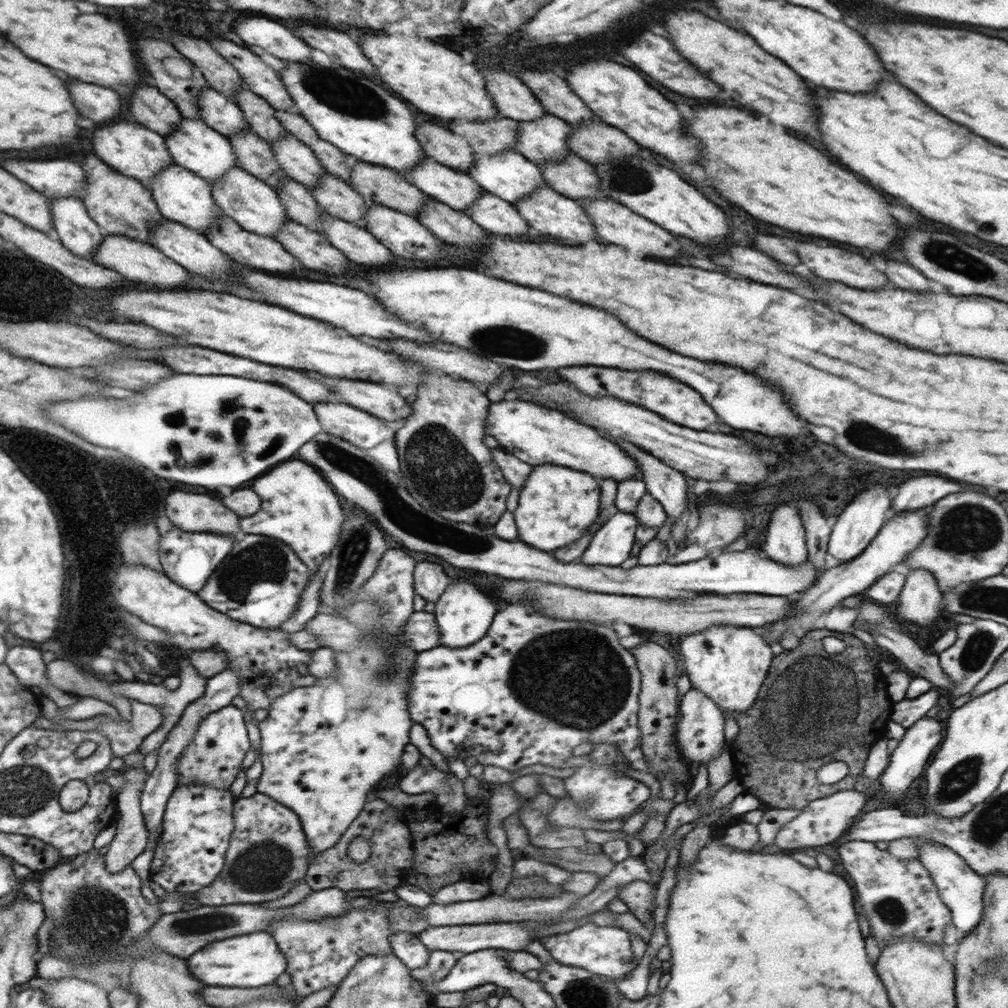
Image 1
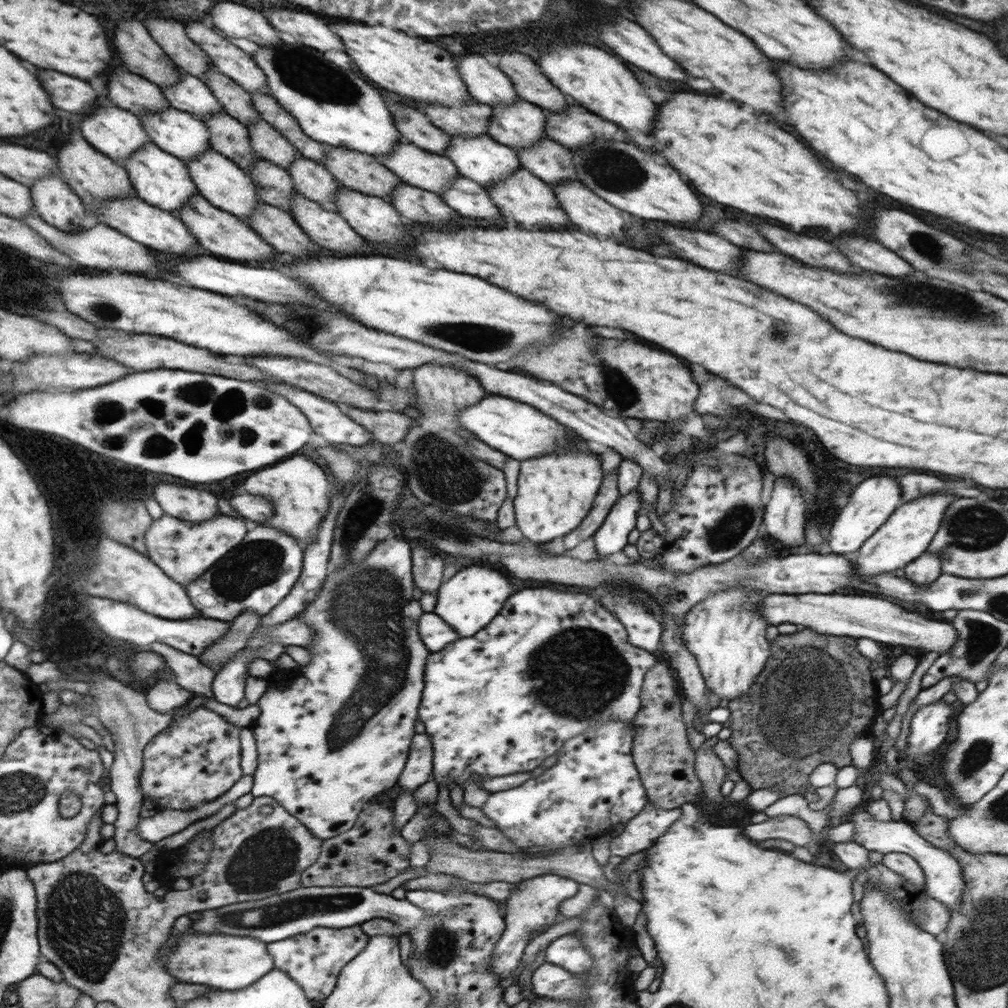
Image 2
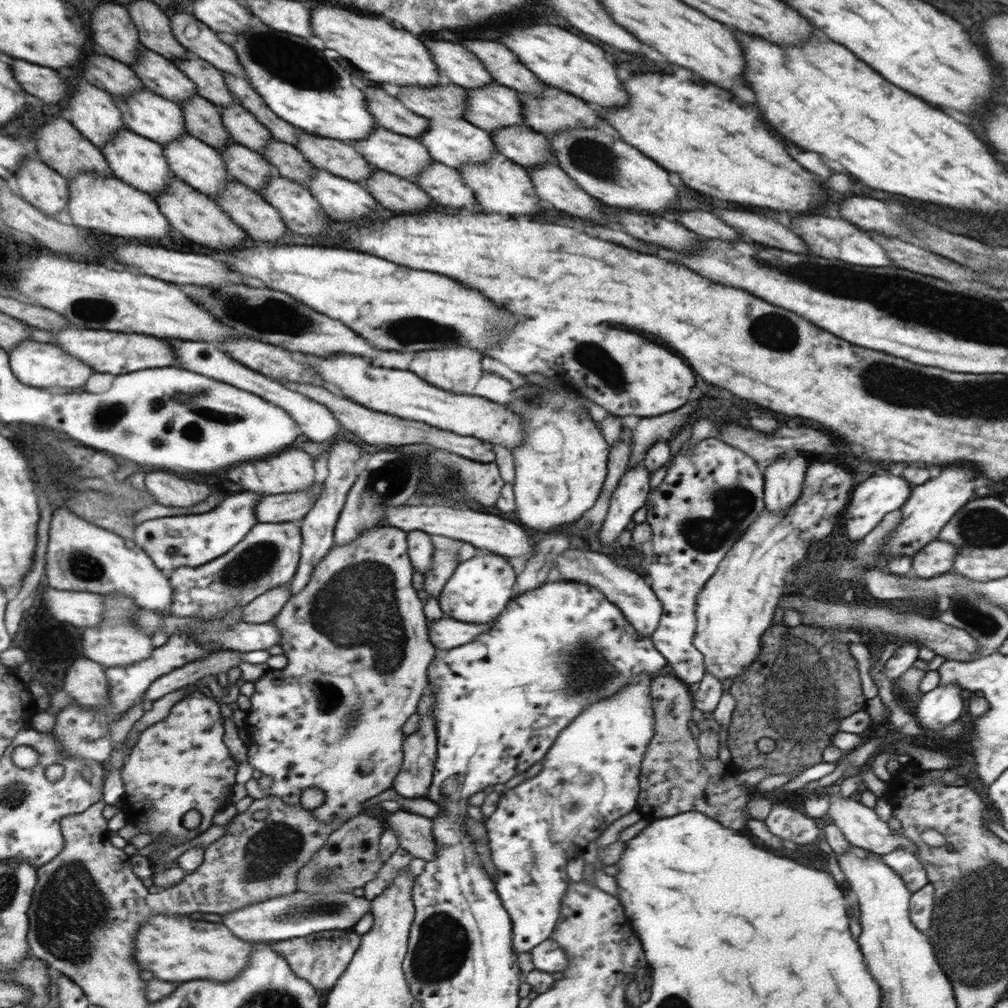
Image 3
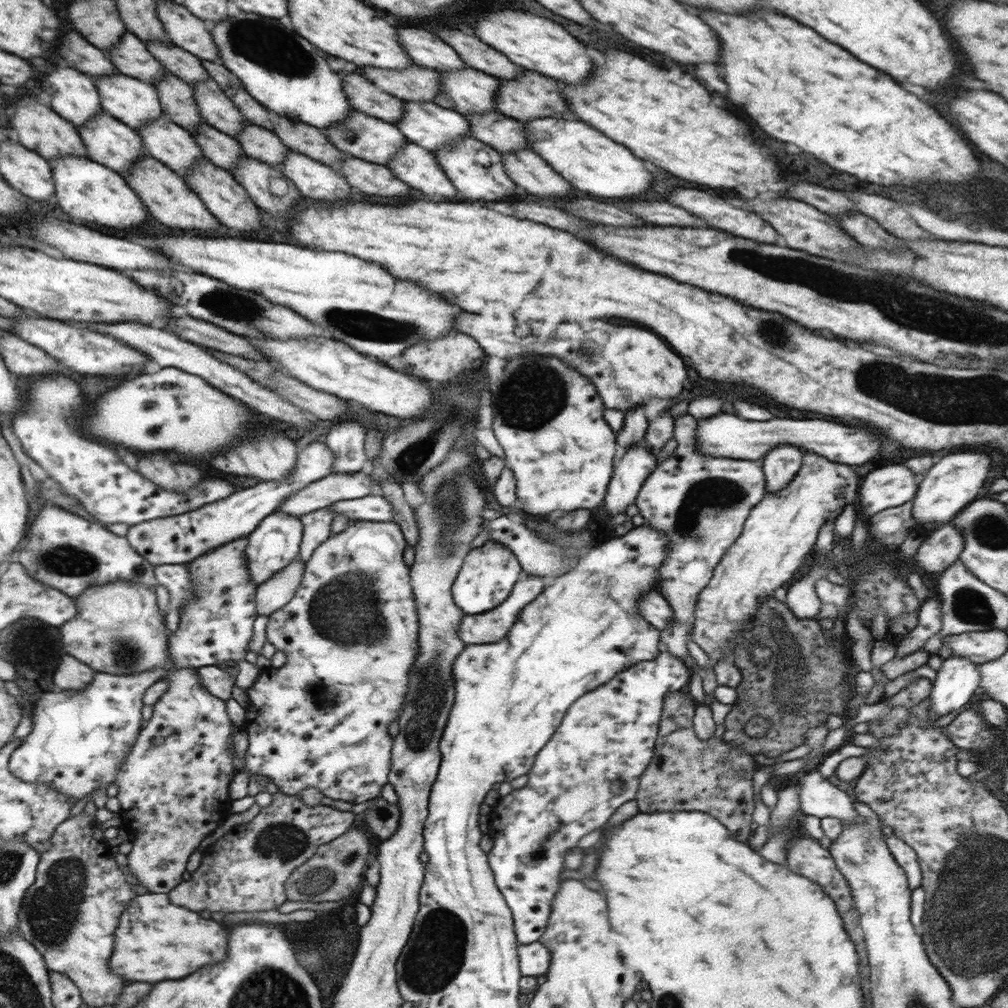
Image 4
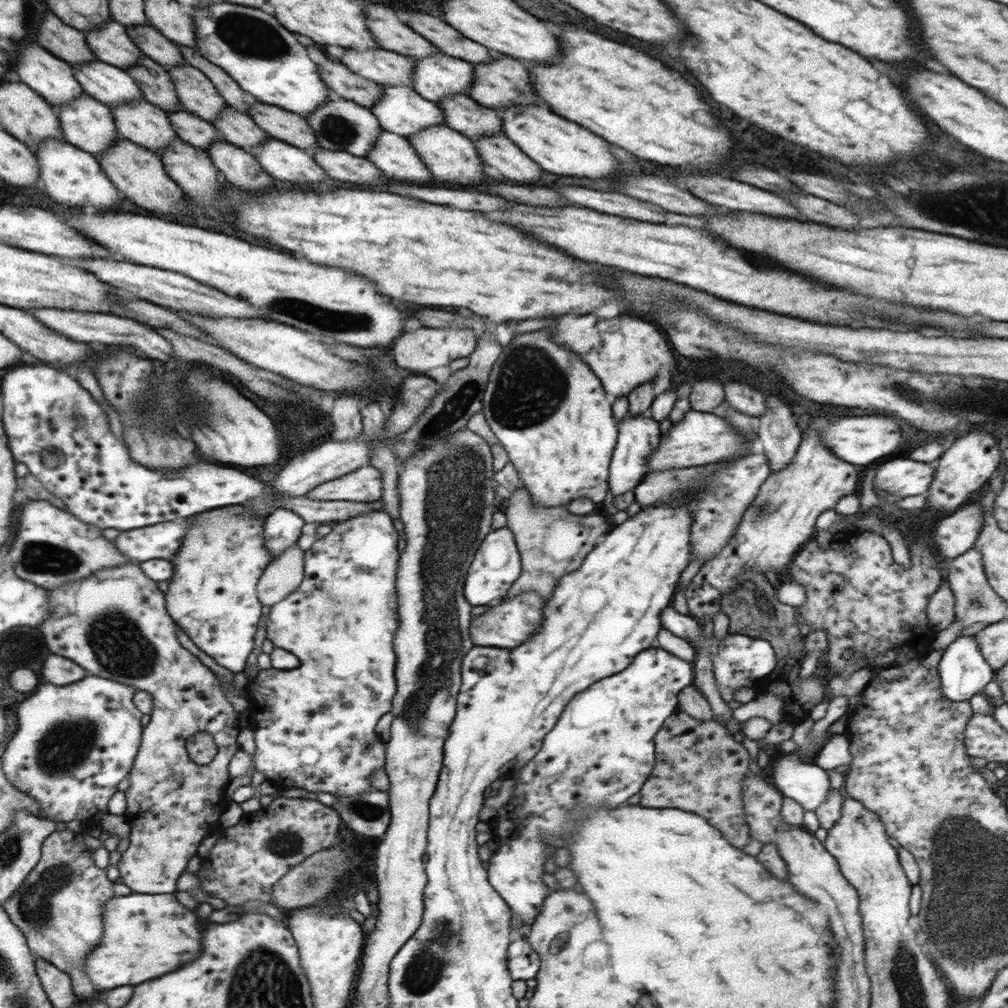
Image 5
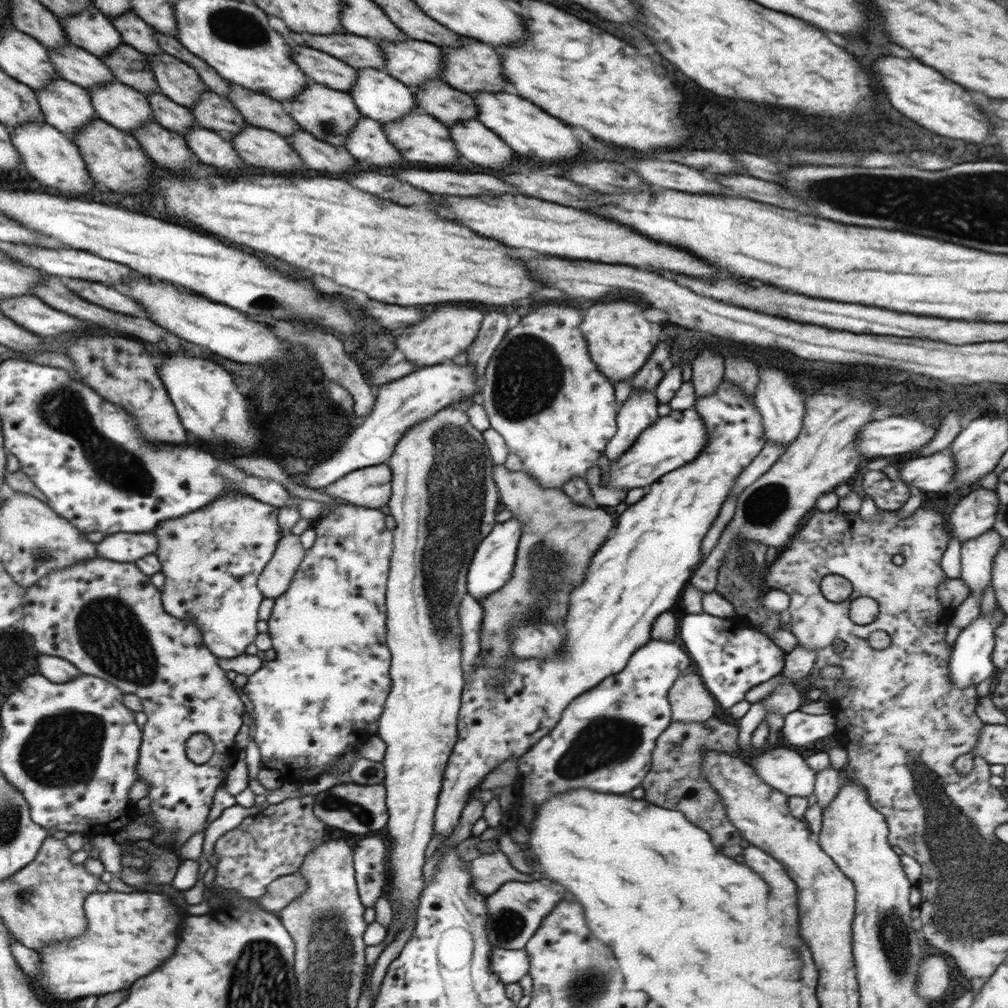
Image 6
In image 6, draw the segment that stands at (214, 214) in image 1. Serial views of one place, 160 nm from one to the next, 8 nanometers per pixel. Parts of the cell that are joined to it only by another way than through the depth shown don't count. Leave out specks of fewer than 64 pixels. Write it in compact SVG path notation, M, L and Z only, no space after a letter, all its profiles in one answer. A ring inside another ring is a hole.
M62 78L36 91L46 123L73 137L99 119L89 91Z

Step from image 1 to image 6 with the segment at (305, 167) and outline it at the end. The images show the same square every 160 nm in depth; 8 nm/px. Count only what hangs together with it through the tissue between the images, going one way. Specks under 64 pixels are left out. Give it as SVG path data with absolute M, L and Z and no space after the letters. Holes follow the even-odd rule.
M162 52L147 55L147 61L161 92L176 104L191 108L202 92L208 91L196 69L176 57Z

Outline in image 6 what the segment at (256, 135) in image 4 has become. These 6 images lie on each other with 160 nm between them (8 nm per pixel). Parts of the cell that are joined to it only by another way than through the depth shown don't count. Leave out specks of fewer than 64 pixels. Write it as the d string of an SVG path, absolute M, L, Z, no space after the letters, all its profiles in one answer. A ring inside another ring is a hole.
M210 90L202 92L198 102L190 109L199 127L214 131L228 139L238 136L248 126L242 113L237 111L228 98Z

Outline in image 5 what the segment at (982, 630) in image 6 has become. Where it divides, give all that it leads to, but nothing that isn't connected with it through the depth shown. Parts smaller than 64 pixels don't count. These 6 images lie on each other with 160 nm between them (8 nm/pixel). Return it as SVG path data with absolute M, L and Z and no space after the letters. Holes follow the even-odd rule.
M960 636L945 648L936 672L948 700L969 701L994 678L974 636Z

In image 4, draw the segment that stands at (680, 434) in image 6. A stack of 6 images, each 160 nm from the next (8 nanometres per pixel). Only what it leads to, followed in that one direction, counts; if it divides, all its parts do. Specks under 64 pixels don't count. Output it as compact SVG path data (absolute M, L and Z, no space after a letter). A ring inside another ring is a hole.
M718 413L718 416L704 418L698 422L696 430L697 450L714 458L734 458L736 460L762 460L768 451L778 445L794 445L801 450L808 450L840 464L864 464L880 452L882 438L870 430L842 426L826 420L790 420L774 418L768 422L748 422L740 420L734 414Z

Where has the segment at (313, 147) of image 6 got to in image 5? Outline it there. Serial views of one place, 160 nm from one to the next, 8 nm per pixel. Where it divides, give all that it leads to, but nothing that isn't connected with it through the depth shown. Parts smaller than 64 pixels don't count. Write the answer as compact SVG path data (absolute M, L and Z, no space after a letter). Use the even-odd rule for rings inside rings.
M321 147L312 156L318 166L339 184L350 182L384 185L390 182L389 177L364 157L352 156L342 151L332 152Z

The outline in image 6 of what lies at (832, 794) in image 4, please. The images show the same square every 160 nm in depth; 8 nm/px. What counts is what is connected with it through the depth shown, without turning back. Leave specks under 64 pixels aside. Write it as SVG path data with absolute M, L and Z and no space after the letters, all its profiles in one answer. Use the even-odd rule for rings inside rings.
M769 747L744 759L764 782L782 794L812 799L815 772L797 751Z

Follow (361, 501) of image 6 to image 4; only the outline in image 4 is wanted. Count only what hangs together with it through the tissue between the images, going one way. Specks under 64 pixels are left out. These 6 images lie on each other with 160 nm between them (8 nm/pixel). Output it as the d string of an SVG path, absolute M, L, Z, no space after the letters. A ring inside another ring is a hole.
M362 471L330 473L310 482L306 488L291 494L276 511L300 518L302 515L324 509L341 500L352 500L373 494L373 480Z

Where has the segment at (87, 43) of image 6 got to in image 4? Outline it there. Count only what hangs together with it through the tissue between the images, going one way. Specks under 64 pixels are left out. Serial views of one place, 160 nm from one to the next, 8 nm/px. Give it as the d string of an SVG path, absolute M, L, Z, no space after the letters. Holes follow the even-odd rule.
M126 31L120 40L106 50L118 72L154 84L164 73L163 64L154 58L146 45L134 33Z

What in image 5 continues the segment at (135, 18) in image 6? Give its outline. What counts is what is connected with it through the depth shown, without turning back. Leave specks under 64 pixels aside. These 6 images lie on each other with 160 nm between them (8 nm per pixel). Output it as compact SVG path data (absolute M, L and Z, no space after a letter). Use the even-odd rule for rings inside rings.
M138 25L126 27L130 40L155 63L164 68L183 65L185 58L176 43L168 40L152 25Z

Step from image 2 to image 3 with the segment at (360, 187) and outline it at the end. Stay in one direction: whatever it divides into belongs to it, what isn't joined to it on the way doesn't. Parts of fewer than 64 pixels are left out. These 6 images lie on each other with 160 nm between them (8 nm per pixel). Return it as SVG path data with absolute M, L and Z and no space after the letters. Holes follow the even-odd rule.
M300 130L297 134L297 142L295 148L314 167L327 170L352 182L366 182L369 174L376 169L355 150L355 146L348 142L313 135Z

